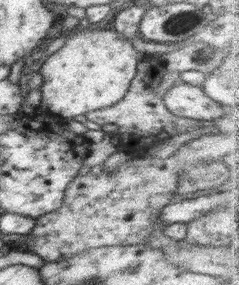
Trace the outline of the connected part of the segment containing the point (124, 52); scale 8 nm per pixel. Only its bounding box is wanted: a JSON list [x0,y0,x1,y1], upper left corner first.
[40,26,141,120]

